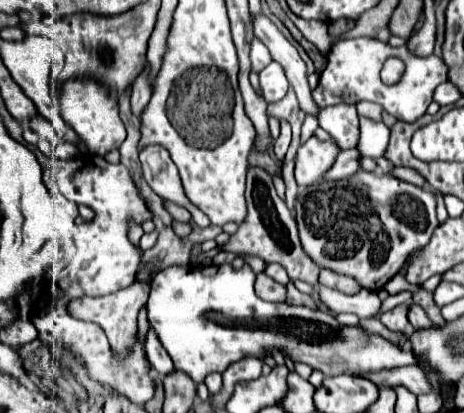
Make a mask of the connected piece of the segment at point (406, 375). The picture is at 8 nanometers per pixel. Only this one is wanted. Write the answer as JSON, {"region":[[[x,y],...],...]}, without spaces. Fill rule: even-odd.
{"region":[[[399,367],[399,369],[391,369],[391,371],[369,373],[369,375],[363,375],[363,377],[371,379],[375,385],[383,385],[383,387],[403,385],[415,395],[433,393],[433,385],[431,385],[427,373],[421,367]]]}

